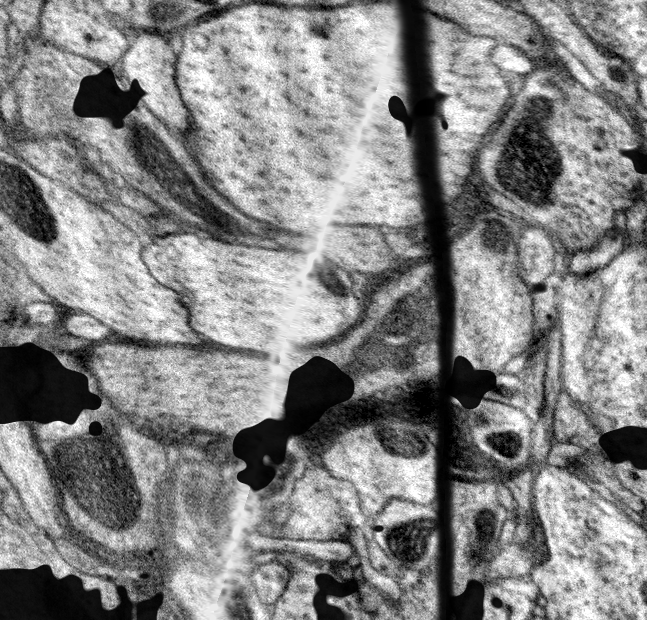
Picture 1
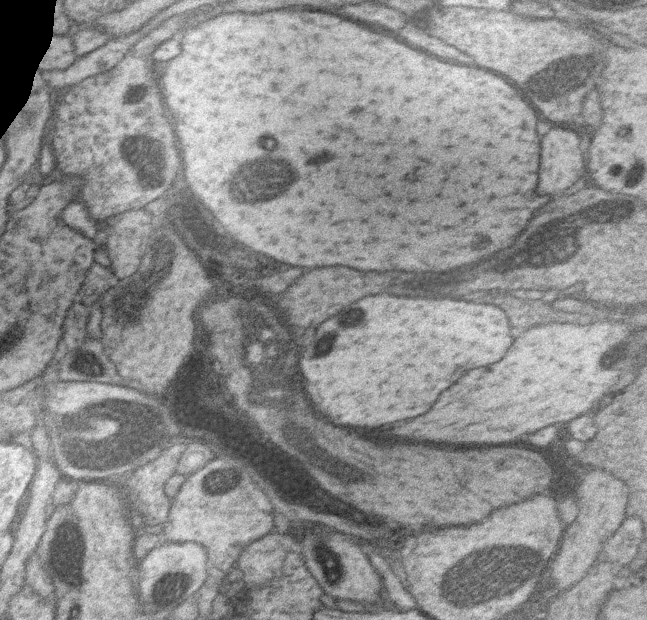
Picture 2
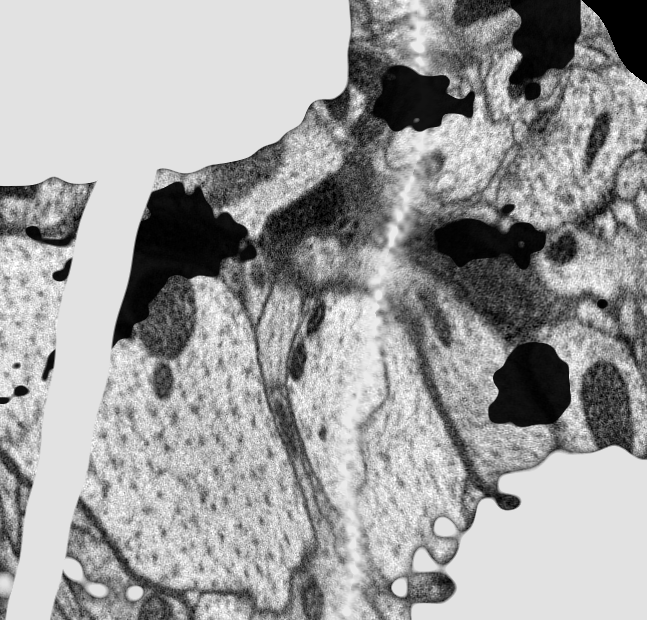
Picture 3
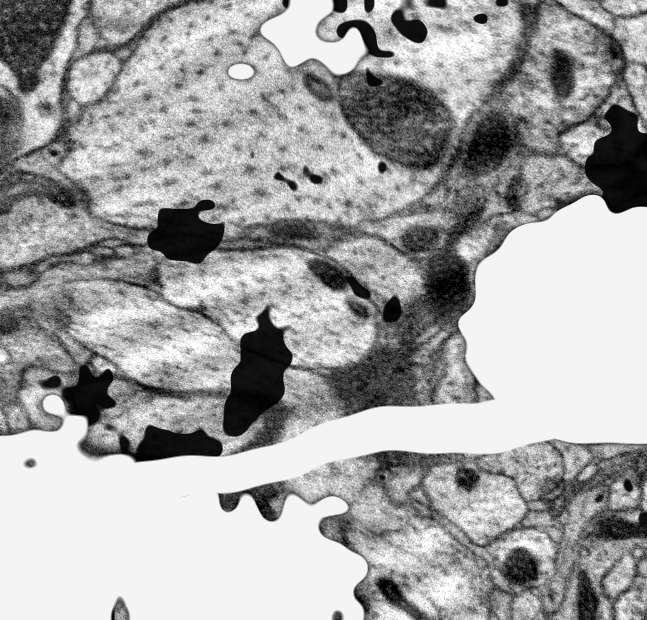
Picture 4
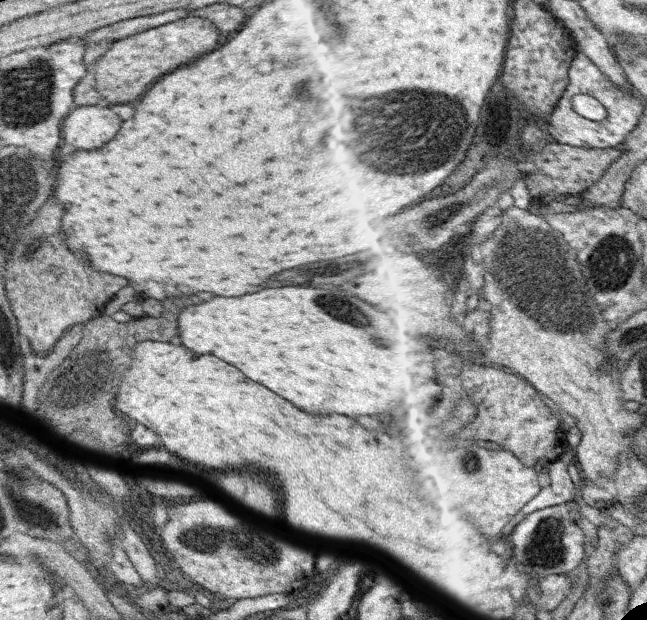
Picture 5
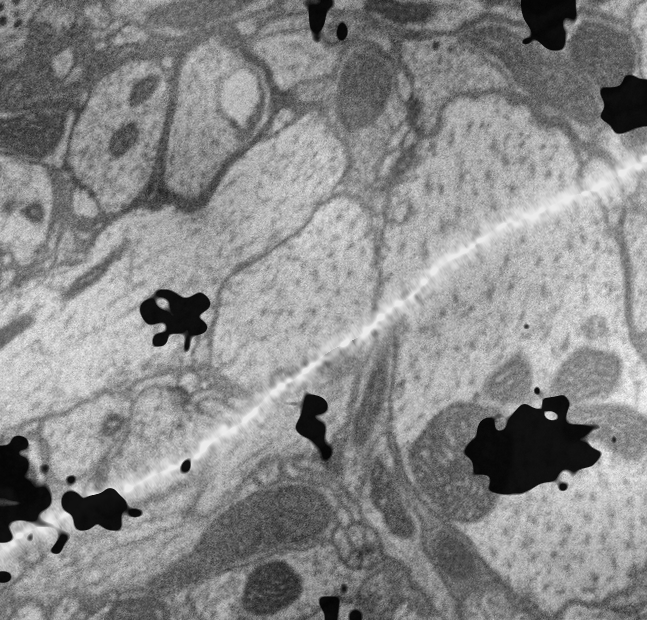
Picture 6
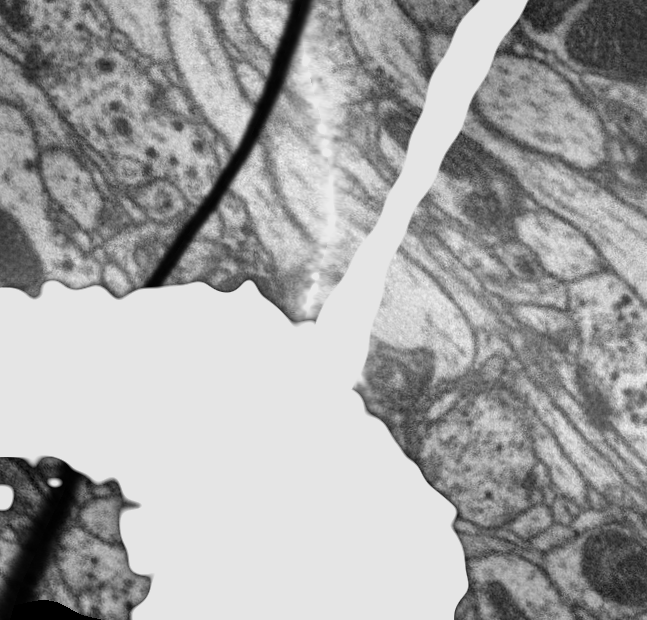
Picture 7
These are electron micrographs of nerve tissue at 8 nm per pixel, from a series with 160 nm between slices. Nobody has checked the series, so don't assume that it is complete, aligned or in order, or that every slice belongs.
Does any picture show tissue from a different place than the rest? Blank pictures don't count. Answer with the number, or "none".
7

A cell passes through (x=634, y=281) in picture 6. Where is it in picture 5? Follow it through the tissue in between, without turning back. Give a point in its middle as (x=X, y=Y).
(x=131, y=64)

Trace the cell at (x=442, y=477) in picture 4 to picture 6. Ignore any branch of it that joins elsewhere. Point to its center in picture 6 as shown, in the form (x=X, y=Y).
(x=76, y=442)

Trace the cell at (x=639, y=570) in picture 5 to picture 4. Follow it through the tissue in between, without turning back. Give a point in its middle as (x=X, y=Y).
(x=619, y=579)

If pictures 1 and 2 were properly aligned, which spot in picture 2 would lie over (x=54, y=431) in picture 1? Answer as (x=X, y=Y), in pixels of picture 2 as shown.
(x=551, y=536)

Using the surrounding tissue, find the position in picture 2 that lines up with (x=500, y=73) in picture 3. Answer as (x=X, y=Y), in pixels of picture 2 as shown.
(x=134, y=574)

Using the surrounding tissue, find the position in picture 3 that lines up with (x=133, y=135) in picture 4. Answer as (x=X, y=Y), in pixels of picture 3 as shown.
(x=251, y=555)

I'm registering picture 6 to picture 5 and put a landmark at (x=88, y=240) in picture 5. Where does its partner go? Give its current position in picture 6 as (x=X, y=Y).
(x=480, y=121)

